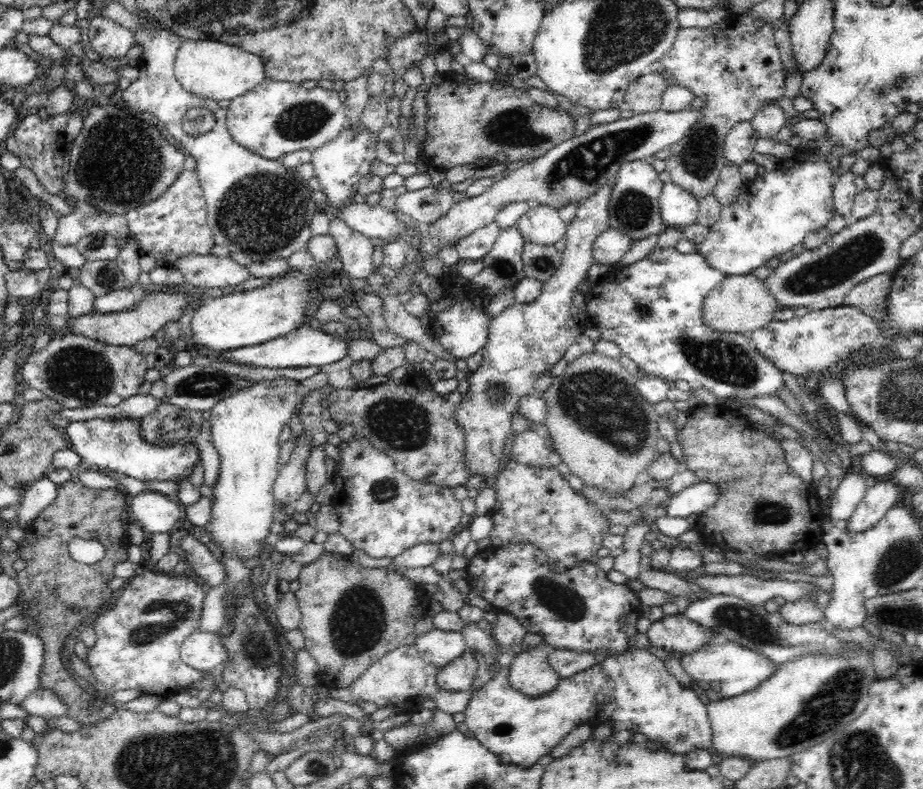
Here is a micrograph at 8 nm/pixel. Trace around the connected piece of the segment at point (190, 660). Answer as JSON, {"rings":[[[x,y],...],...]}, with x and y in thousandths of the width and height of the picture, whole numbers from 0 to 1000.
{"rings":[[[210,801],[197,815],[196,837],[215,852],[232,852],[237,840],[246,834],[246,824],[237,814],[235,804]]]}

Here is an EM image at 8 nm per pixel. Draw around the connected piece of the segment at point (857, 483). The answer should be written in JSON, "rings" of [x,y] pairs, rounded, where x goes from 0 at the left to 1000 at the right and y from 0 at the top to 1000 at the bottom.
{"rings":[[[920,596],[910,610],[900,631],[898,643],[896,643],[904,662],[919,659],[923,654],[939,622],[940,616],[937,612],[937,607],[936,603],[923,599]]]}

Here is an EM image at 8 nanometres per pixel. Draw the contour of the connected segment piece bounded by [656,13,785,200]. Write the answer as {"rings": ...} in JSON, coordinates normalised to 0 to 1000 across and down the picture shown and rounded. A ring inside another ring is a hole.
{"rings":[[[805,16],[800,20],[800,25],[784,22],[780,28],[764,37],[738,34],[729,61],[715,74],[711,86],[718,90],[727,105],[744,109],[753,123],[765,124],[762,148],[750,158],[739,177],[724,188],[727,193],[720,203],[726,229],[758,253],[775,241],[780,218],[787,209],[783,188],[785,176],[794,160],[805,153],[813,153],[824,136],[849,123],[849,81],[839,49],[836,29],[827,27],[817,16]]]}

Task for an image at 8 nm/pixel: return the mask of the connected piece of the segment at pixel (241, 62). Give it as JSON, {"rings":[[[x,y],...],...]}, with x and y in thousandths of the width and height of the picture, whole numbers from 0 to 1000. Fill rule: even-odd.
{"rings":[[[198,51],[193,60],[187,90],[192,103],[202,117],[230,128],[249,127],[262,122],[288,101],[287,82],[284,75],[259,58],[242,53]]]}

